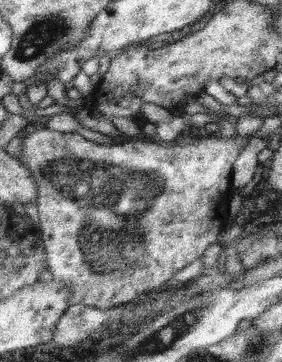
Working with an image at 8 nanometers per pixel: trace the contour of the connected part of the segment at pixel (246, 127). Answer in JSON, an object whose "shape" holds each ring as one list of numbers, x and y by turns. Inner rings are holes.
{"shape":[[244,115,238,117,238,121,236,121,236,131,238,131,236,139,222,138,218,134,210,136,201,133,198,141,194,141,190,145,177,143,159,145,142,137,120,140,115,145,98,145,94,141,84,139,78,133,59,133,59,131,49,128,28,133,22,140,22,152,16,156,16,159,28,168,32,175,32,181,36,183,36,204,41,228,40,240,44,243,44,250,46,250,46,262,48,262,53,279,61,281,71,289,71,299,69,299,71,305,90,304,98,309,108,309,125,304,144,292,150,292,160,287,177,271,202,257,210,245,218,242,220,233,230,224,228,203,231,199,234,161,238,159,238,155,250,139,248,136,254,131,258,131,262,127,263,121,264,118,260,115]]}

